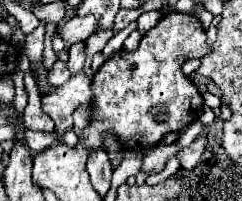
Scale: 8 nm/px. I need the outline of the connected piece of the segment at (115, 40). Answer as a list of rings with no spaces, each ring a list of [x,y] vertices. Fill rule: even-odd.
[[[131,22],[126,28],[114,35],[103,49],[103,54],[106,58],[109,58],[113,54],[119,52],[123,47],[123,41],[131,34],[131,32],[137,30],[137,22]]]

